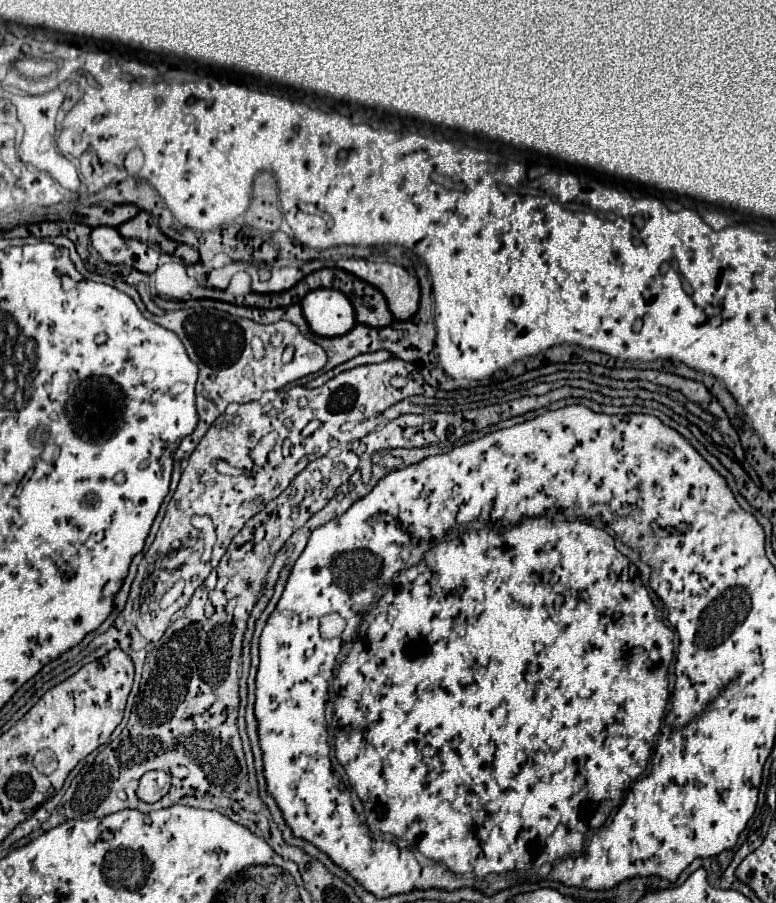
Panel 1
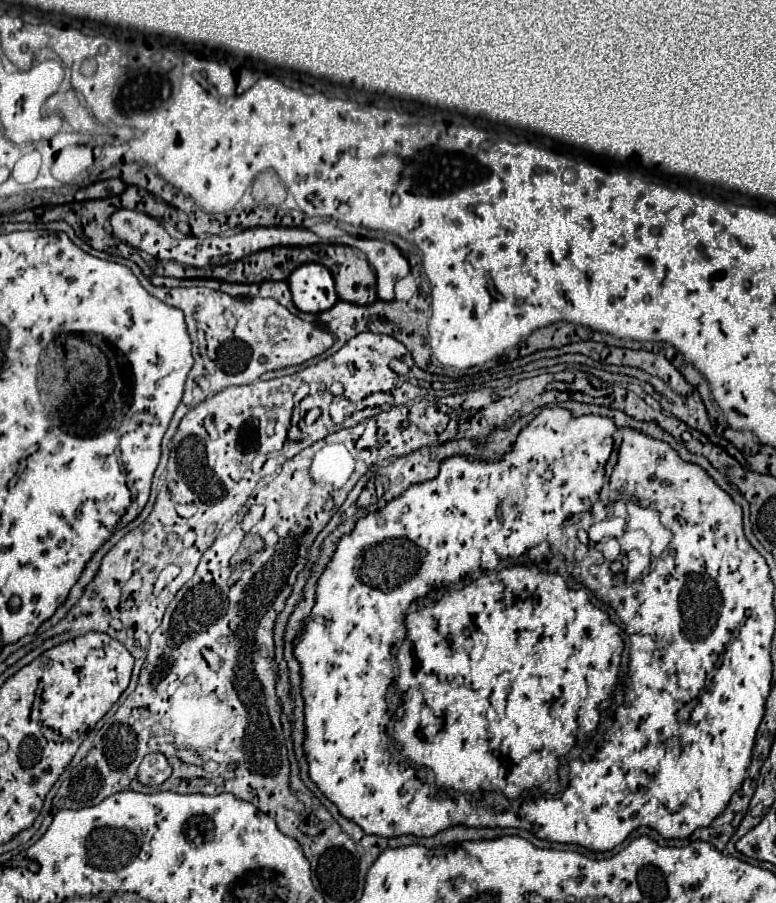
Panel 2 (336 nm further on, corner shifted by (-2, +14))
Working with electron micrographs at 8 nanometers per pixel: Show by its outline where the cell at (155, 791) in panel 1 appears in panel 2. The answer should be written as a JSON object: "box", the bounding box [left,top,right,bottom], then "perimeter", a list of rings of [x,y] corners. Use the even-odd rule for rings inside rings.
{"box":[137,752,171,786],"perimeter":[[[159,752],[147,754],[143,758],[143,762],[139,764],[139,770],[137,770],[139,782],[147,784],[147,786],[159,786],[169,776],[171,776],[171,766],[169,766],[167,758],[163,754],[159,754]]]}

